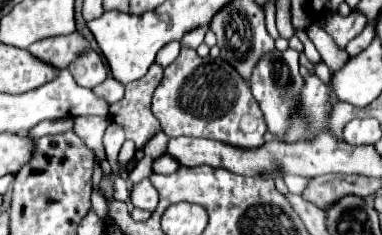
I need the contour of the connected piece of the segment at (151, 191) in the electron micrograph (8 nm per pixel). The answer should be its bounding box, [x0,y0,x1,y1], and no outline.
[130,178,159,212]

